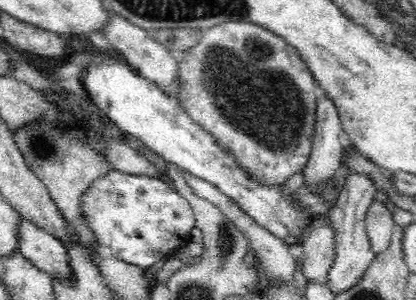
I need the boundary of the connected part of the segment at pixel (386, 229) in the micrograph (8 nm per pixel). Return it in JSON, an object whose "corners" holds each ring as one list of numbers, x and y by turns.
{"corners":[[375,199,366,211,366,231,372,251,376,256,390,247,396,225,392,220,391,212,382,202]]}

